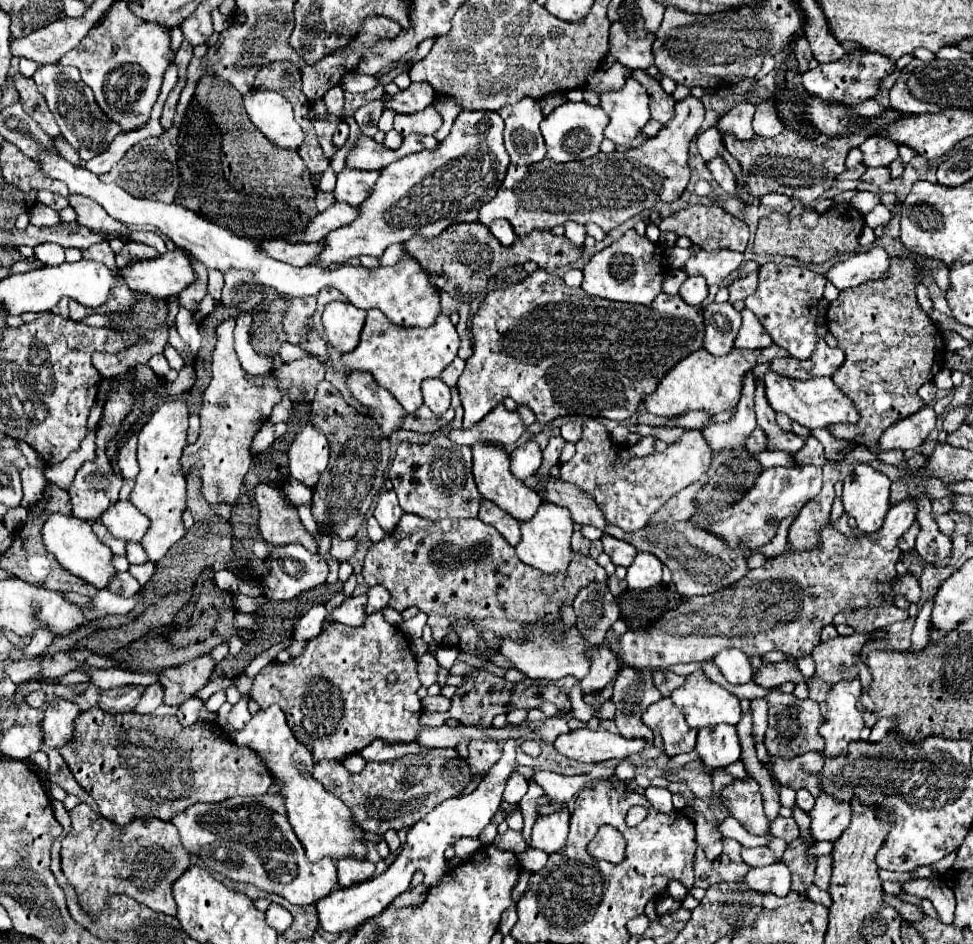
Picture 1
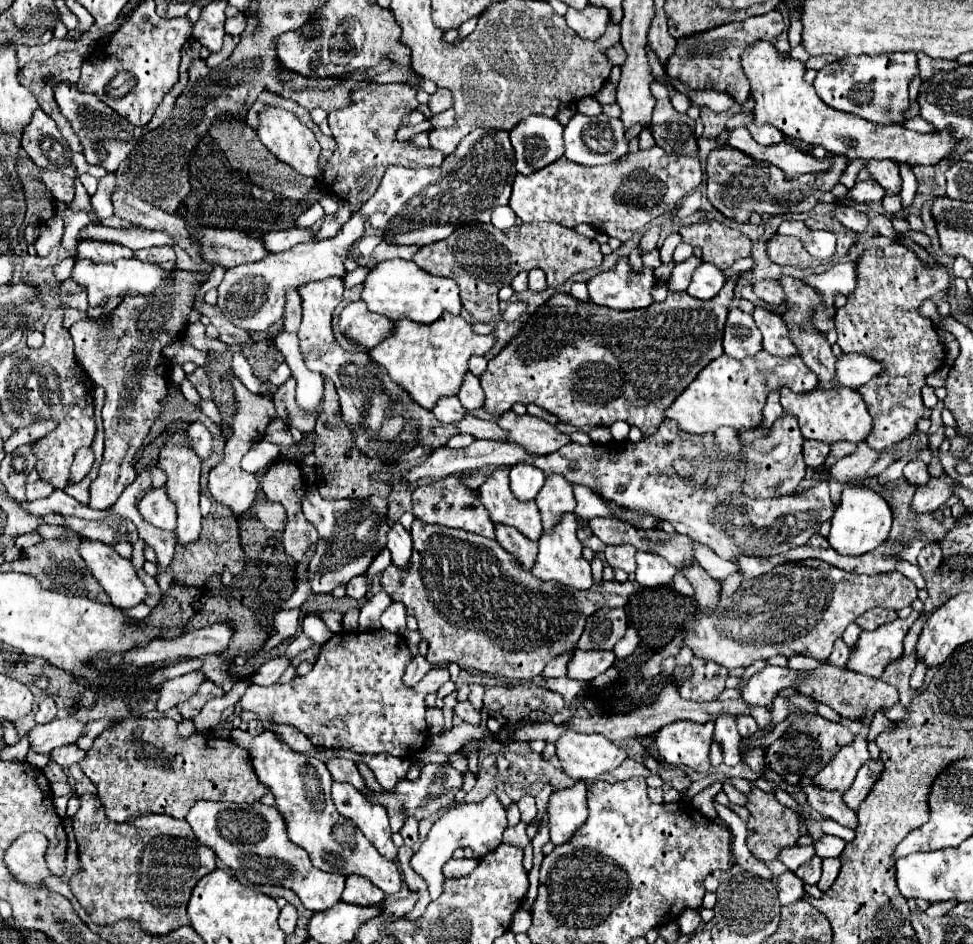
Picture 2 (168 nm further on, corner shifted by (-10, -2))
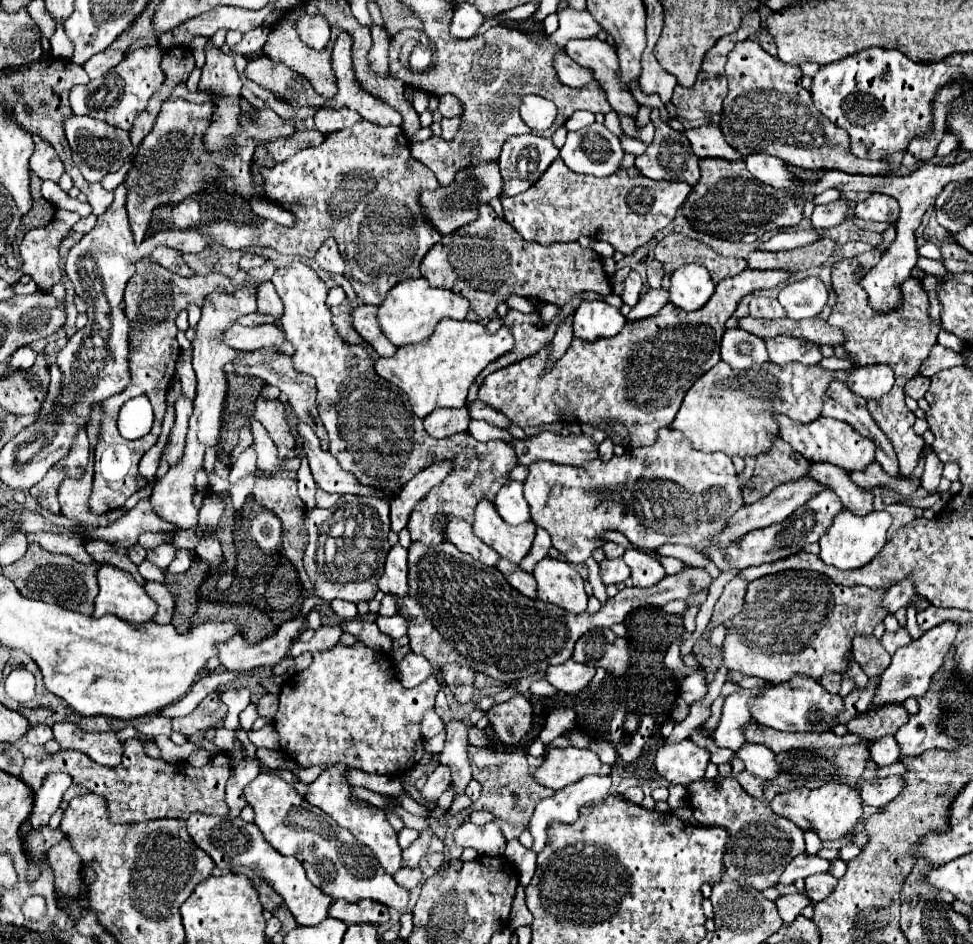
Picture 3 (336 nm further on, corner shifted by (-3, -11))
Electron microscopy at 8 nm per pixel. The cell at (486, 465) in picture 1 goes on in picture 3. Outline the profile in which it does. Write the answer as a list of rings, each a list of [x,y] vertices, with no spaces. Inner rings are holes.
[[[484,499],[476,505],[476,517],[474,517],[474,533],[492,549],[500,553],[500,557],[510,559],[512,563],[520,563],[536,533],[536,525],[532,521],[522,525],[508,525],[498,513],[492,501]]]

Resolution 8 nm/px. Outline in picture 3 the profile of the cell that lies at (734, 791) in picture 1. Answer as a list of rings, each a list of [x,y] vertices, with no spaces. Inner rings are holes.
[[[734,777],[692,783],[688,787],[688,803],[700,825],[716,825],[728,831],[730,839],[724,853],[724,867],[726,873],[742,885],[758,891],[774,887],[786,865],[798,853],[804,853],[804,831],[796,829],[786,817],[772,813],[766,803],[750,797]]]

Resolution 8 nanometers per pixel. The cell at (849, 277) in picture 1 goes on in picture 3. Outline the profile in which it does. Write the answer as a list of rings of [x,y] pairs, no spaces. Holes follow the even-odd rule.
[[[806,277],[796,283],[788,283],[778,293],[780,305],[790,319],[816,317],[828,301],[828,291],[818,277]]]

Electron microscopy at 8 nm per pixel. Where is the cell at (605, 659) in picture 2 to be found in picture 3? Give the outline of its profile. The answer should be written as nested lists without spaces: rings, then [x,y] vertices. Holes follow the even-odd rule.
[[[568,659],[564,665],[556,665],[546,671],[546,679],[564,693],[578,693],[582,691],[594,677],[596,669],[590,665],[576,663],[574,659]]]

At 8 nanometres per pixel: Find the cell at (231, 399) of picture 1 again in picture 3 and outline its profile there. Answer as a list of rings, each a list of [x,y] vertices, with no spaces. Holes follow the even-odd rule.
[[[244,425],[244,427],[240,429],[240,441],[238,441],[238,445],[234,447],[234,451],[230,453],[230,465],[234,465],[234,463],[236,463],[236,459],[238,459],[240,451],[242,451],[242,449],[246,449],[250,443],[252,443],[252,431],[250,431],[250,427],[248,427],[248,425]]]

